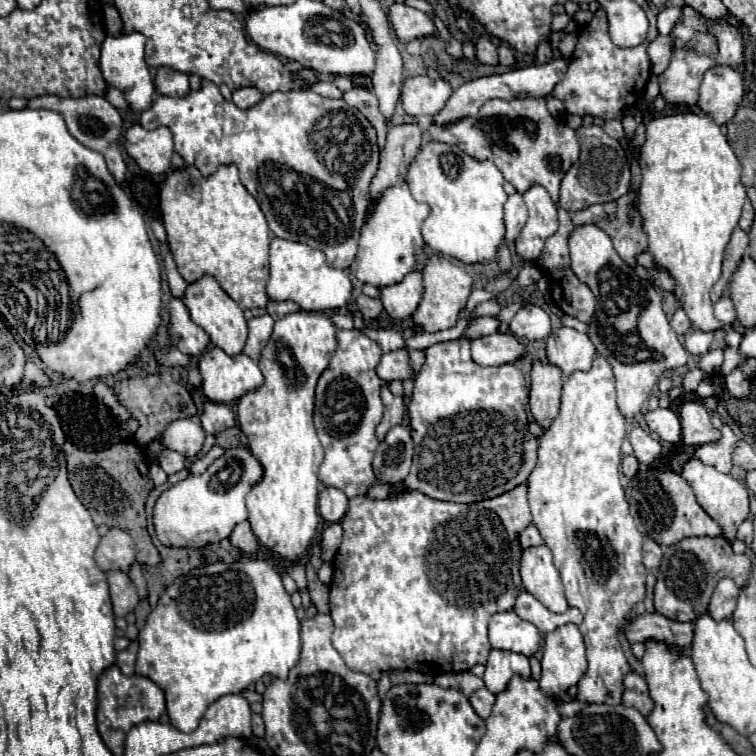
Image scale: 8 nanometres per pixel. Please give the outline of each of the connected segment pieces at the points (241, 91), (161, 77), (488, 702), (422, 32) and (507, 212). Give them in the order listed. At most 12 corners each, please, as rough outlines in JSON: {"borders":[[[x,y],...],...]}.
{"borders":[[[238,88],[232,102],[242,110],[256,106],[262,92],[256,88]],[[158,68],[156,88],[164,96],[190,94],[188,76]],[[480,688],[470,696],[470,704],[480,718],[488,718],[494,694]],[[394,2],[388,10],[400,42],[436,34],[432,18]],[[518,192],[504,204],[506,240],[520,234],[528,212]]]}

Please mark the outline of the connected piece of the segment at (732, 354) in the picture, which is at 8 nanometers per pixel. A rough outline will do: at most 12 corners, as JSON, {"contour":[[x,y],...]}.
{"contour":[[738,348],[724,350],[722,376],[728,376],[740,362]]}

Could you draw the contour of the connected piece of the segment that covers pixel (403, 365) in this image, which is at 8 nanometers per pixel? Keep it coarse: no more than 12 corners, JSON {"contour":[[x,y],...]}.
{"contour":[[406,350],[382,354],[376,374],[386,382],[412,378]]}

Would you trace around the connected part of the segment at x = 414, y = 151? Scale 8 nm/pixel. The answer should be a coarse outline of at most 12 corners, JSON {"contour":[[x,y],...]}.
{"contour":[[416,124],[392,126],[370,182],[370,204],[402,184],[422,148]]}

